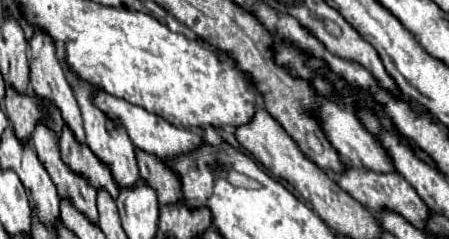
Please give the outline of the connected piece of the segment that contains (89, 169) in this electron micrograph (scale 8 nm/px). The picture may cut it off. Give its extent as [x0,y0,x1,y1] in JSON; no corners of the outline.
[60,128,118,200]

